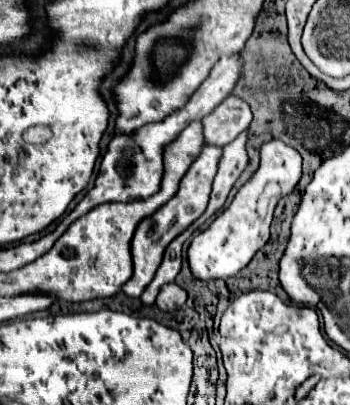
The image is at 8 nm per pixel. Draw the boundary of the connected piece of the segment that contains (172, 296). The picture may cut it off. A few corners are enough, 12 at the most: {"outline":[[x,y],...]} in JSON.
{"outline":[[166,283],[156,305],[162,311],[176,311],[184,305],[188,293]]}

